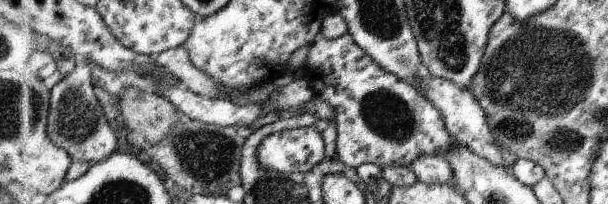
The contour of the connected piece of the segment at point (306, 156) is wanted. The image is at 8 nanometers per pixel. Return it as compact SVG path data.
M303 126L272 133L257 154L265 170L281 174L309 172L324 159L325 145L315 126Z

